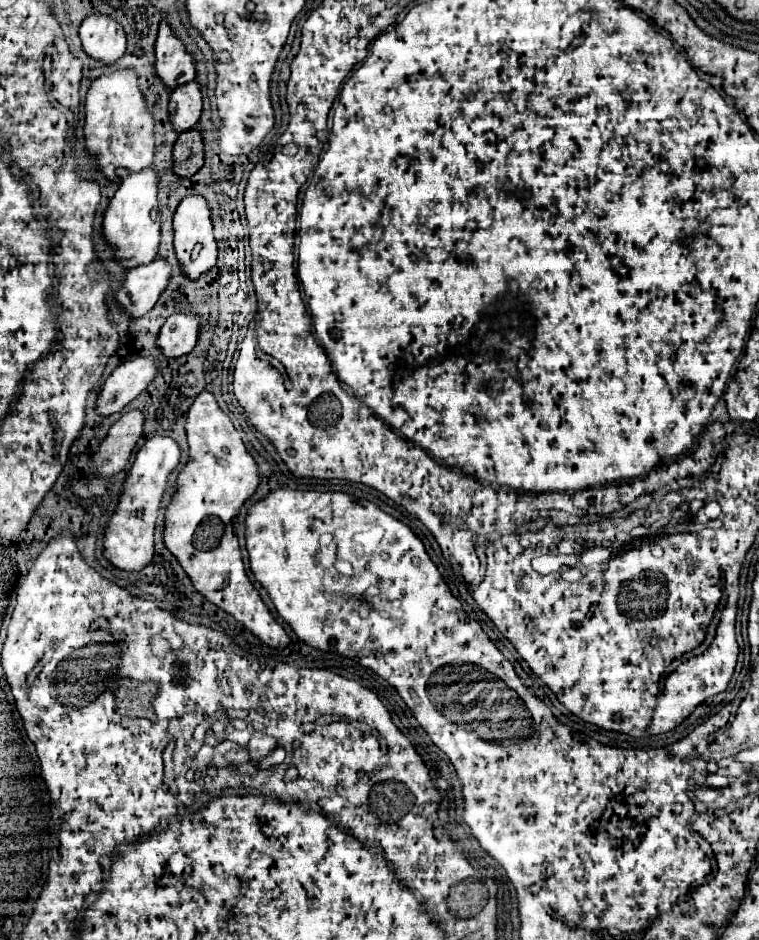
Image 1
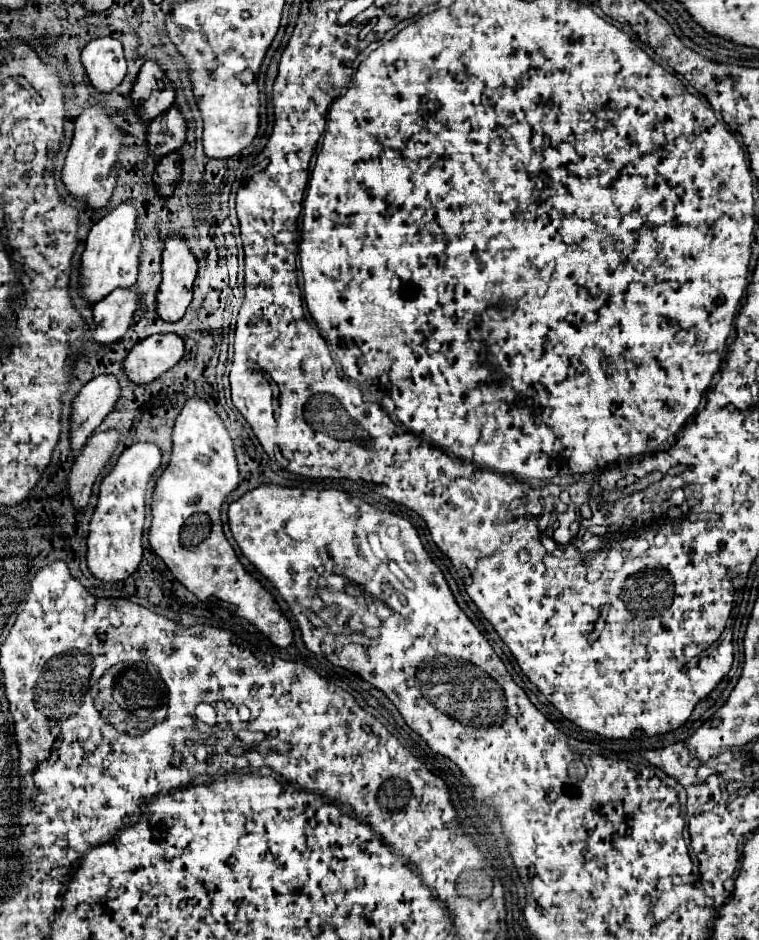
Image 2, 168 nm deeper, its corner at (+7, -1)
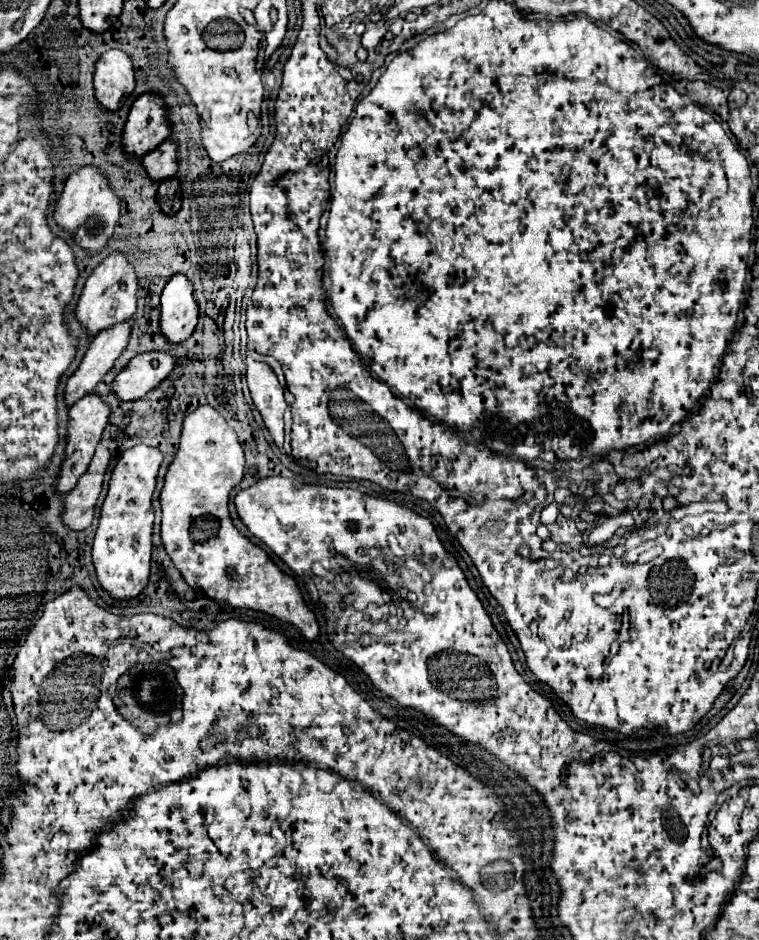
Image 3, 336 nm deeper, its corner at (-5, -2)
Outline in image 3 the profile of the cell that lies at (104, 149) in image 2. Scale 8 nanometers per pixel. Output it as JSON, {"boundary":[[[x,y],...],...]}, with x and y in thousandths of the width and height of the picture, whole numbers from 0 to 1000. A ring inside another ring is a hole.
{"boundary":[[[113,176],[90,186],[84,203],[74,216],[71,233],[76,235],[79,241],[84,241],[97,252],[97,256],[105,263],[111,263],[121,269],[129,269],[150,248],[150,239],[155,235],[158,220],[161,220],[161,216],[158,216],[155,207],[148,203],[142,188],[134,182],[129,182],[129,178]]]}

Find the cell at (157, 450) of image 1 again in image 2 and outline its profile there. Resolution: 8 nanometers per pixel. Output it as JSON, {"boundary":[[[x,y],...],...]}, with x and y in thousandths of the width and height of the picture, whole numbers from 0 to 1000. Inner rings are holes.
{"boundary":[[[182,470],[169,474],[148,502],[134,511],[129,534],[119,553],[116,566],[116,587],[113,600],[116,606],[134,619],[155,619],[166,617],[182,604],[187,596],[187,566],[190,566],[190,551],[192,551],[192,517],[203,500],[211,496],[211,479],[203,472]]]}

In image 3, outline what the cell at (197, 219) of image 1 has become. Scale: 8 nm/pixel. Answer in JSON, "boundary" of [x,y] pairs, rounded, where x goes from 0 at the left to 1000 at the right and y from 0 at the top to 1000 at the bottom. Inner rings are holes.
{"boundary":[[[229,290],[213,310],[211,350],[229,365],[250,359],[261,344],[261,322],[253,299],[242,290]]]}

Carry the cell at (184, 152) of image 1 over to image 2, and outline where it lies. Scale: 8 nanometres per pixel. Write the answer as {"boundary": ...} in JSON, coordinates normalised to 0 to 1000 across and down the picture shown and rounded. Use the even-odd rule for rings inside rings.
{"boundary":[[[227,162],[221,166],[216,166],[208,177],[206,177],[206,183],[203,183],[203,198],[206,198],[206,204],[219,211],[219,209],[227,209],[237,187],[240,187],[240,168],[235,162]]]}

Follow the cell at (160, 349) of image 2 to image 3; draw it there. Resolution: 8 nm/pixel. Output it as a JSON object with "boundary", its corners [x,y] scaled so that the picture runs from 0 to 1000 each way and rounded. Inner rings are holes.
{"boundary":[[[195,373],[190,378],[179,378],[179,382],[174,382],[153,401],[148,414],[163,427],[184,424],[208,412],[232,388],[235,380],[221,378],[221,373]]]}

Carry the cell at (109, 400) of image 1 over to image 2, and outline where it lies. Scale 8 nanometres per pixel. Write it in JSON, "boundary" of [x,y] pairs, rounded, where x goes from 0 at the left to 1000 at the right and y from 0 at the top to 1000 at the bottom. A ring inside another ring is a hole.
{"boundary":[[[145,398],[126,400],[95,426],[92,440],[92,474],[97,485],[108,479],[116,464],[132,453],[132,449],[145,440],[155,426],[158,413],[153,402]]]}

